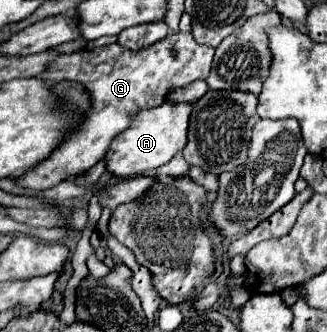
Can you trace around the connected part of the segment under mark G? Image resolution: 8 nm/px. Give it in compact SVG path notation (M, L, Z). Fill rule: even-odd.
M177 32L167 36L165 40L159 40L159 44L153 44L145 50L133 52L119 44L81 50L69 56L59 56L45 68L41 74L41 80L45 82L77 82L85 86L85 92L89 92L89 100L93 100L93 108L89 108L89 116L85 116L85 124L61 144L61 148L53 150L53 156L47 156L45 162L35 164L29 168L29 172L21 174L17 178L19 186L29 190L47 190L57 186L63 180L69 180L71 176L79 176L87 172L91 166L95 166L99 160L103 160L105 152L109 150L111 140L121 134L129 122L131 116L145 108L161 106L167 100L167 94L175 88L187 86L195 80L205 80L211 70L213 62L213 48L199 46L191 34ZM171 48L177 50L177 56L171 54Z

